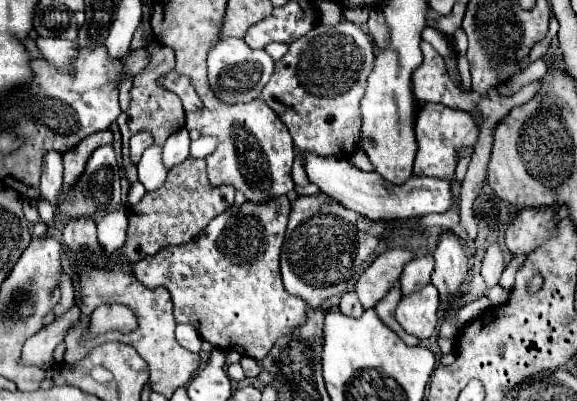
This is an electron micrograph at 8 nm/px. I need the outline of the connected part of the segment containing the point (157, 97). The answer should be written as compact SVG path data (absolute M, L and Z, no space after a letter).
M159 45L159 47L151 47L149 49L149 65L139 73L135 75L133 79L133 87L131 87L131 103L129 103L129 109L123 111L119 117L117 117L117 123L119 123L119 129L121 129L121 137L123 137L123 165L127 169L127 179L133 183L137 181L137 165L131 163L131 157L129 157L129 139L135 135L135 133L151 133L155 143L165 143L165 139L179 131L183 125L185 125L185 113L183 113L183 105L181 101L177 99L177 95L173 95L171 91L163 89L159 79L167 73L173 71L175 67L175 51L167 45Z

